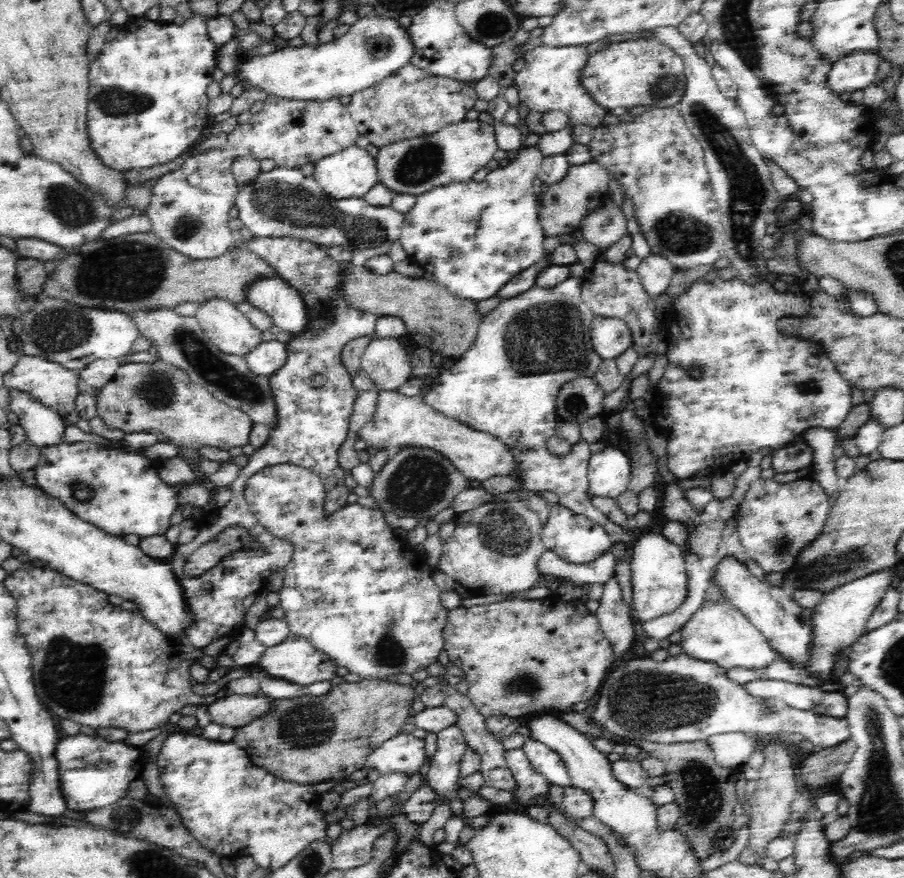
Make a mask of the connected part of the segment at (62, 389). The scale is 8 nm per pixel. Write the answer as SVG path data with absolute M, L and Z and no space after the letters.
M20 354L16 366L6 374L2 374L2 385L9 390L24 391L28 392L28 395L34 395L44 406L59 412L62 416L76 410L75 402L79 395L78 373L44 357Z

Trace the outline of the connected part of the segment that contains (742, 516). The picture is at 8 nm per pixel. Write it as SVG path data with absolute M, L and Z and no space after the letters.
M812 477L785 484L778 483L772 478L758 478L752 481L736 512L739 538L745 548L746 556L759 564L765 573L784 573L796 562L796 556L800 554L800 550L804 550L804 546L808 546L820 534L830 506L830 498L826 491Z

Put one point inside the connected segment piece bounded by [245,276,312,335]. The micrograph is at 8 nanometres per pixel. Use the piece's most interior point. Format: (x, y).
(288, 310)

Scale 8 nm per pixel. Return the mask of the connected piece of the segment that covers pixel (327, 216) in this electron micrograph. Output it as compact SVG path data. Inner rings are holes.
M274 168L272 172L263 172L250 186L239 184L235 205L238 208L239 219L245 227L260 238L298 238L301 241L312 242L323 248L340 246L342 250L376 250L376 254L389 251L391 244L399 240L400 226L405 215L394 210L391 206L372 206L363 198L336 199L328 196L317 185L313 176L304 176L302 170L288 168Z

